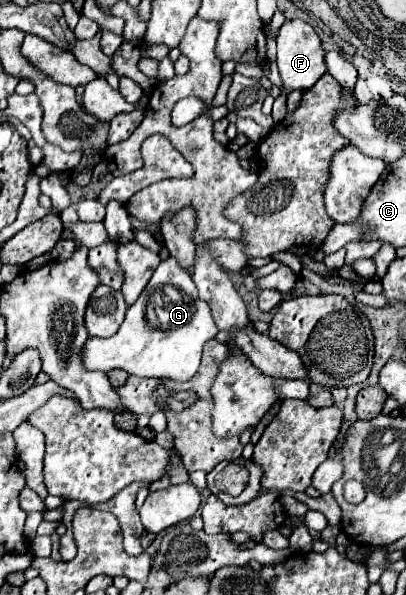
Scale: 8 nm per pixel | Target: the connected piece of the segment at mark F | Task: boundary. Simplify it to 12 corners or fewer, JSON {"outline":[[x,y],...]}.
{"outline":[[302,19],[278,31],[278,71],[284,81],[272,119],[286,115],[286,95],[310,89],[324,73],[324,49]]}

